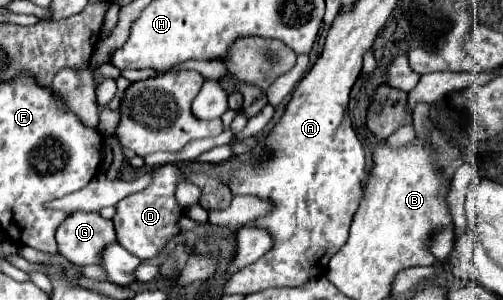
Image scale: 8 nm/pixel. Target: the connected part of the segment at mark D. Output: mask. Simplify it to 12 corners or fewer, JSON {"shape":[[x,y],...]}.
{"shape":[[178,166],[116,204],[116,240],[140,260],[180,234]]}

